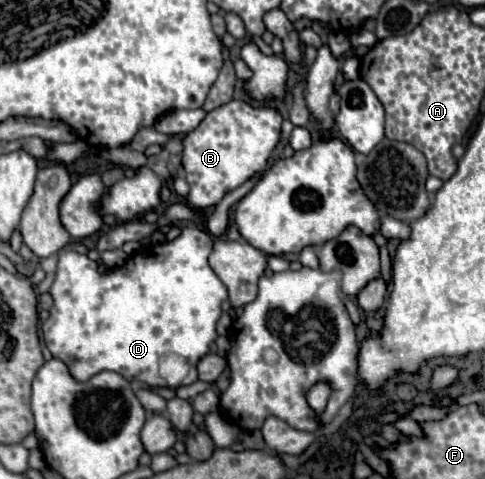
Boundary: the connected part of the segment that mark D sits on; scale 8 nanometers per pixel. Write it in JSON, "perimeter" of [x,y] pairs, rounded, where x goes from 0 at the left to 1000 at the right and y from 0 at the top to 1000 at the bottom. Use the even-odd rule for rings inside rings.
{"perimeter":[[[384,474],[375,478],[375,491],[363,495],[359,503],[346,503],[346,507],[322,507],[322,511],[309,511],[301,520],[293,520],[289,528],[272,532],[252,557],[243,562],[231,562],[227,570],[206,570],[202,566],[202,549],[190,545],[181,532],[165,532],[157,524],[124,524],[120,528],[120,562],[115,562],[115,582],[107,591],[107,620],[111,620],[111,637],[103,645],[103,662],[91,670],[87,678],[87,704],[91,704],[91,716],[95,724],[103,729],[103,737],[111,745],[124,745],[132,758],[144,762],[148,770],[148,783],[161,791],[161,795],[177,795],[186,791],[190,783],[206,779],[206,775],[239,775],[247,779],[252,787],[260,787],[264,795],[272,791],[289,791],[297,795],[301,804],[342,804],[342,795],[330,787],[326,779],[326,754],[334,741],[342,737],[363,737],[363,741],[375,741],[379,749],[392,754],[392,800],[404,795],[404,762],[408,754],[429,737],[433,729],[433,716],[449,704],[445,699],[445,670],[454,666],[458,658],[458,628],[462,628],[462,591],[454,587],[454,578],[433,562],[429,553],[429,532],[437,524],[437,495],[412,478],[400,478],[400,474]]]}

